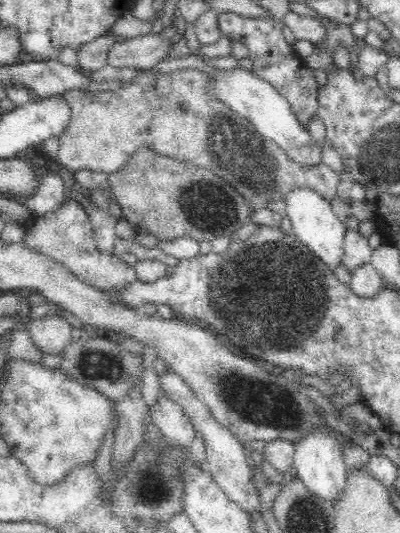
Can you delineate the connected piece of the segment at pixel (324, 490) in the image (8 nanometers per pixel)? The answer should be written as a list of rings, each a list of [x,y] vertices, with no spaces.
[[[317,431],[312,436],[296,442],[293,467],[296,469],[298,479],[302,481],[309,493],[333,506],[344,497],[344,492],[347,490],[350,474],[343,462],[340,448],[350,439],[351,437],[347,437],[345,442],[341,442],[337,441],[335,437],[329,436],[329,433]]]

